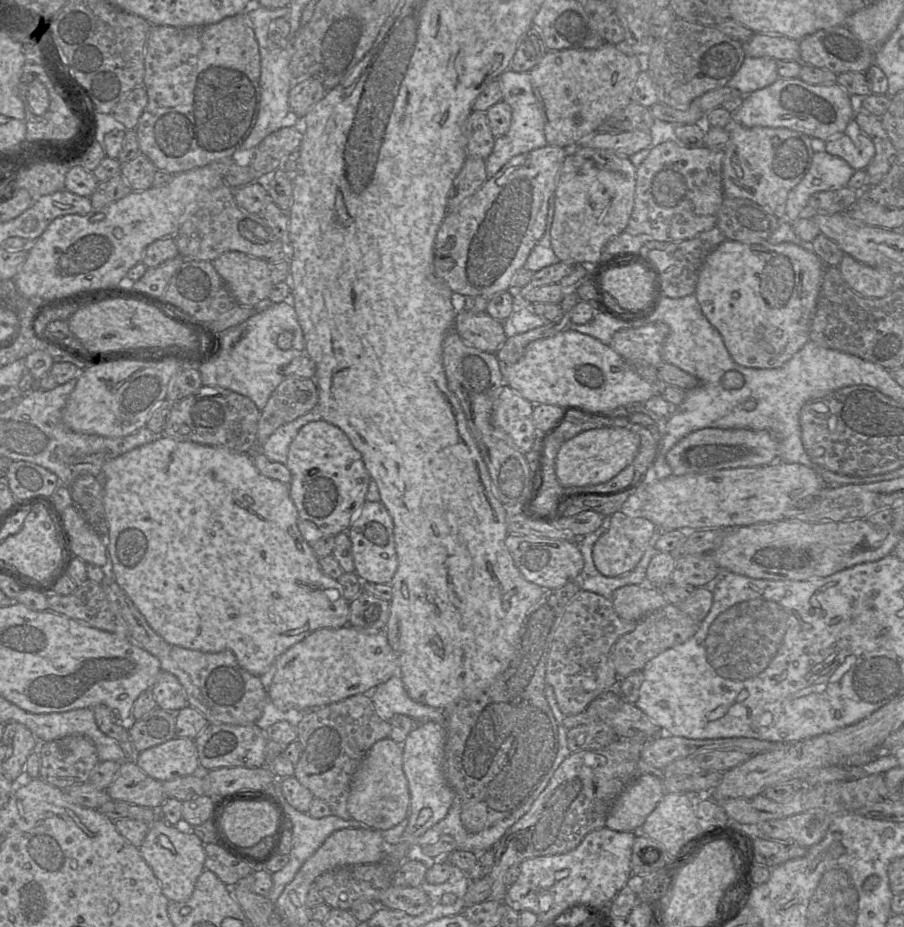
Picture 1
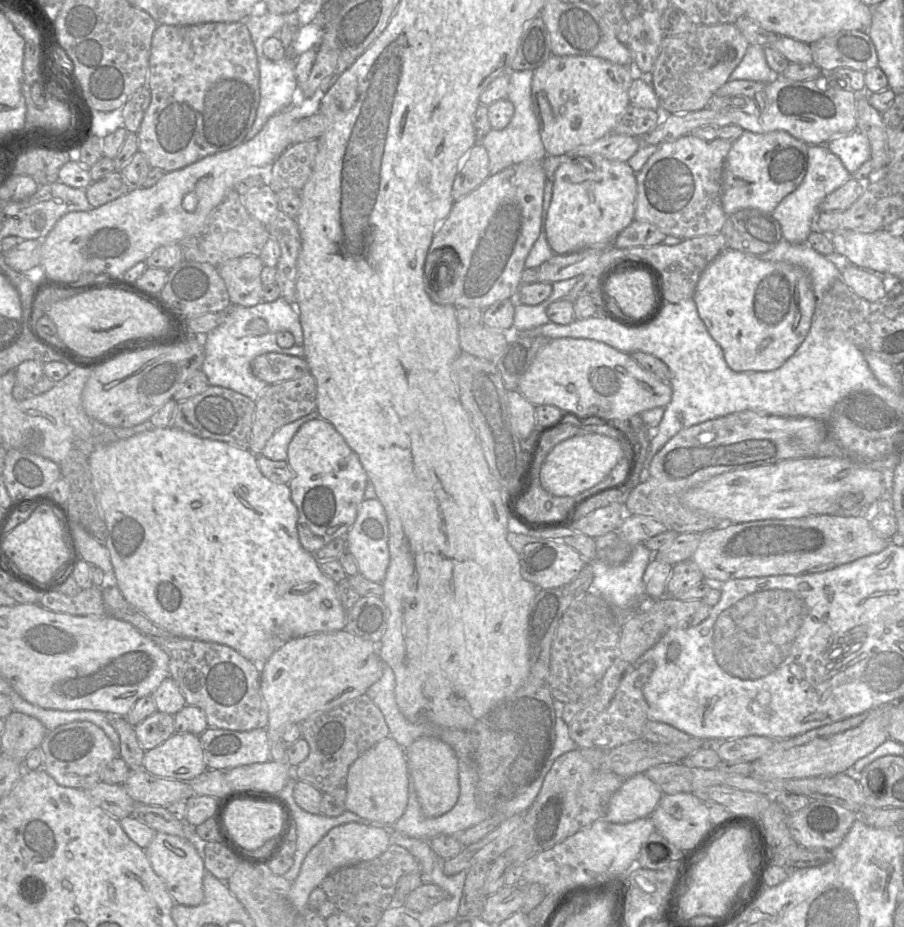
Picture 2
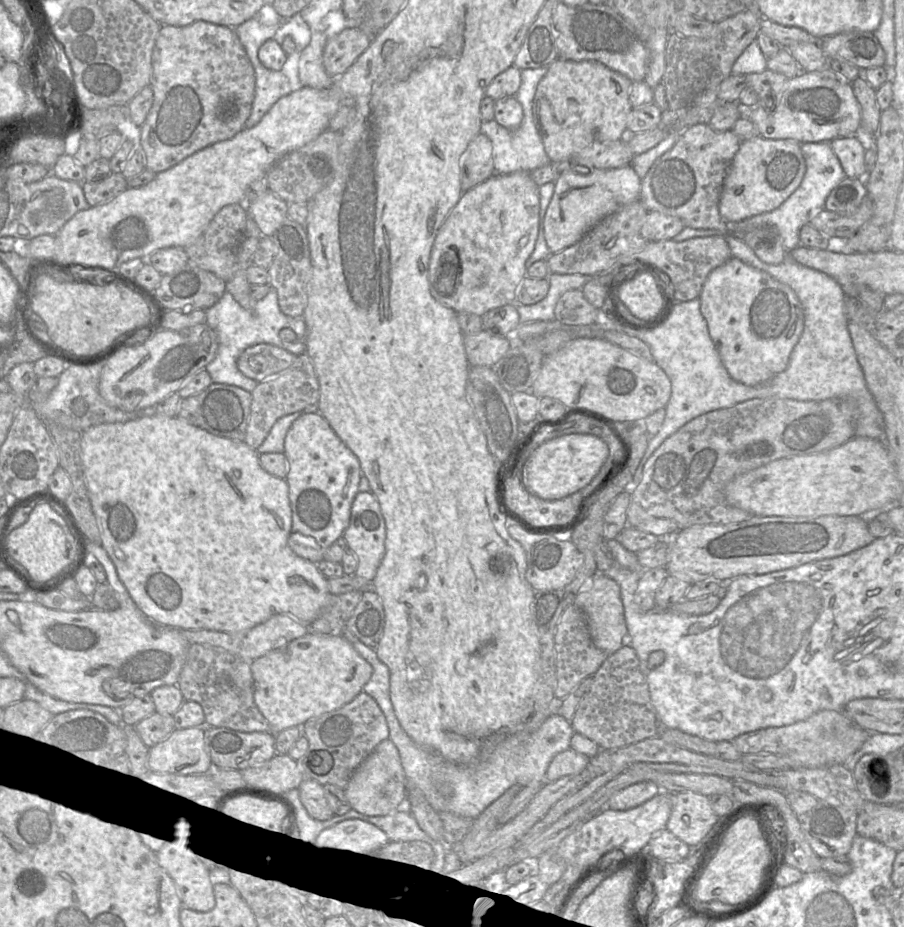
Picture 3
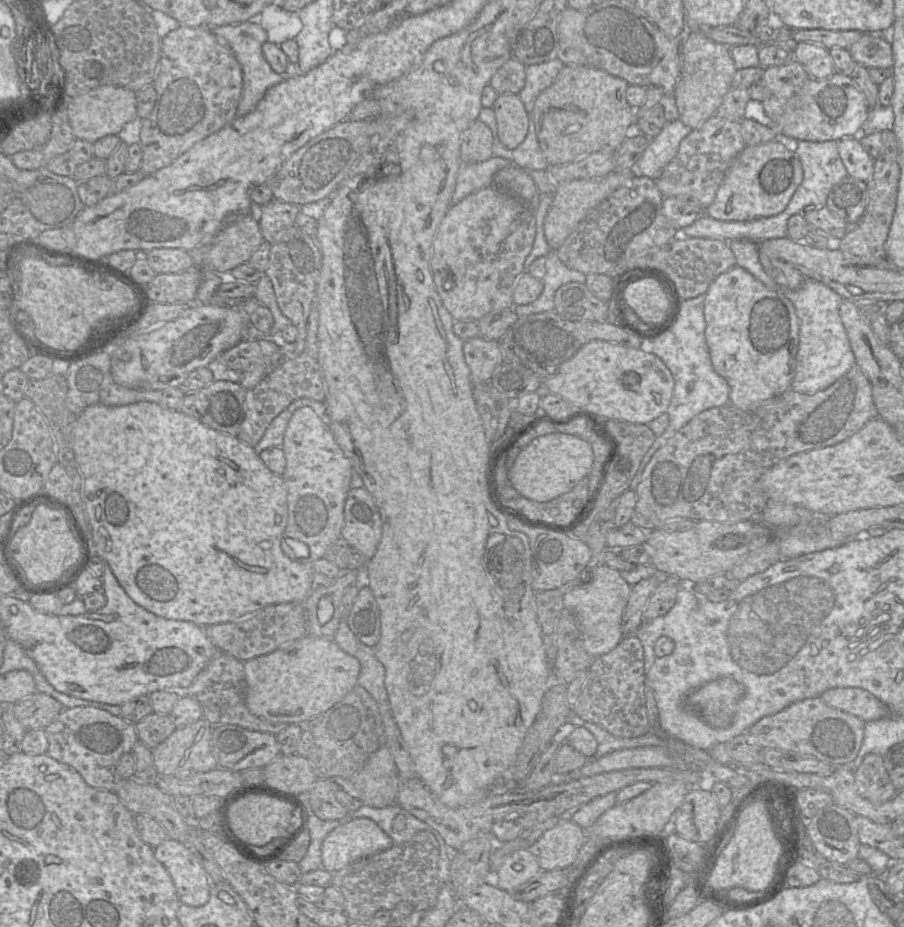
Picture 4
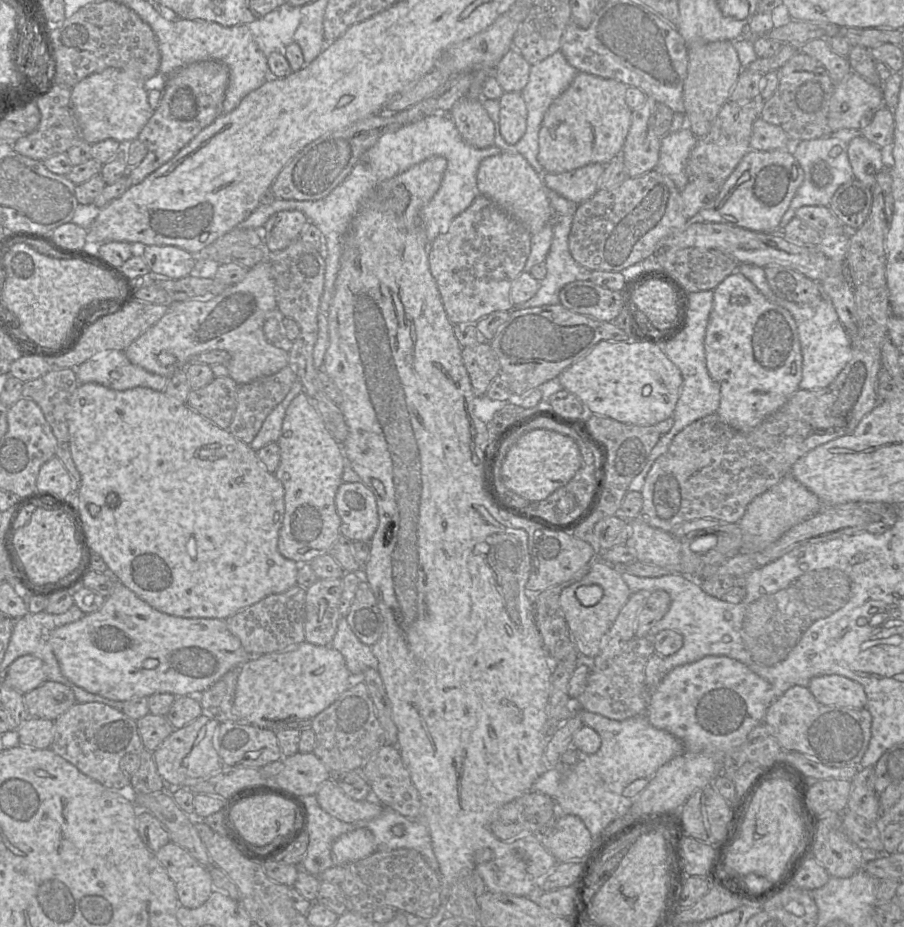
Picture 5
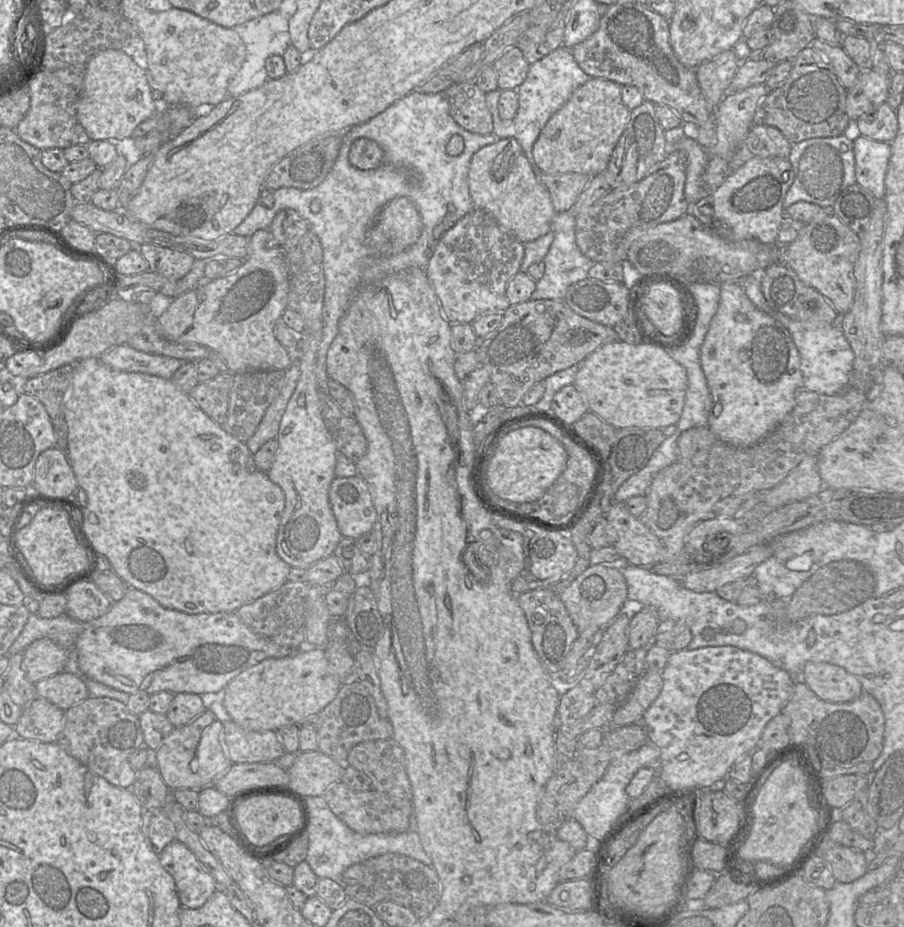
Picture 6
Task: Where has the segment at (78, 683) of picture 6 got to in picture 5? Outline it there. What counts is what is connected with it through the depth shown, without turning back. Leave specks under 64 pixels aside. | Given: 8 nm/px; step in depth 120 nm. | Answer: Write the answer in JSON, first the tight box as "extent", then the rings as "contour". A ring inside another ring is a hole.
{"extent":[23,680,76,721],"contour":[[[50,680],[25,693],[23,699],[30,717],[53,721],[76,703],[70,687]]]}

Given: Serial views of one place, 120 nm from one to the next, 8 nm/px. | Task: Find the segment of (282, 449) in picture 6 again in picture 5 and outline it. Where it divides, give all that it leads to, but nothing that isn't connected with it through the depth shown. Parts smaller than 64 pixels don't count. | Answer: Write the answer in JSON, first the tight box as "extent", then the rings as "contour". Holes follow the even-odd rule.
{"extent":[273,393,345,564],"contour":[[[299,393],[289,404],[277,441],[280,463],[273,473],[284,488],[285,512],[278,537],[279,553],[297,564],[307,564],[317,556],[328,554],[340,536],[340,517],[335,495],[342,481],[345,455],[305,394]]]}

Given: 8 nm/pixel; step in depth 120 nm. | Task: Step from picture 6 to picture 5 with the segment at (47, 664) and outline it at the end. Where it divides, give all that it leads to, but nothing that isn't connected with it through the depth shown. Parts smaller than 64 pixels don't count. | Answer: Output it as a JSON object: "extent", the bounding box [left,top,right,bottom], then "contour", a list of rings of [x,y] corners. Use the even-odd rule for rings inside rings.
{"extent":[2,655,47,694],"contour":[[[23,655],[15,659],[4,673],[2,683],[25,694],[47,680],[47,666],[34,655]]]}

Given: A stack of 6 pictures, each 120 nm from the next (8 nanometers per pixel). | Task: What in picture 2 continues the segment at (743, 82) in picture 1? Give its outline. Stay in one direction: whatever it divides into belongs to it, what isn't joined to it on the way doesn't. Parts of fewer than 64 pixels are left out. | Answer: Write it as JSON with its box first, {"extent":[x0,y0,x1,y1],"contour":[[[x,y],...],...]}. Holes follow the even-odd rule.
{"extent":[729,44,781,83],"contour":[[[750,44],[740,64],[731,73],[729,81],[750,80],[769,83],[778,76],[781,75],[776,74],[767,64],[764,46]]]}

